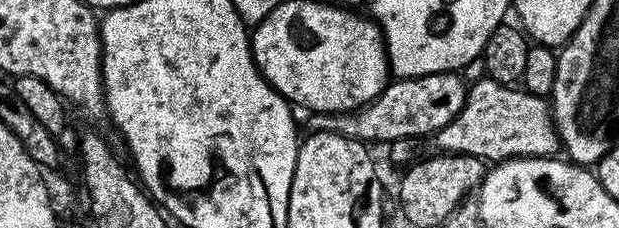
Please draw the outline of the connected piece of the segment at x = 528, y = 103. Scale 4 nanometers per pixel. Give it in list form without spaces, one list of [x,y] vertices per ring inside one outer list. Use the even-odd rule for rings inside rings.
[[[480,77],[476,83],[472,82],[467,89],[467,100],[461,109],[461,113],[457,113],[457,117],[453,117],[453,121],[449,121],[449,125],[445,125],[445,129],[441,129],[433,136],[433,143],[436,143],[438,150],[443,153],[453,155],[472,155],[484,161],[502,161],[505,159],[545,159],[554,156],[560,150],[559,131],[555,128],[555,117],[551,113],[551,104],[544,96],[530,95],[528,91],[520,89],[515,85],[506,83],[498,83],[486,77]]]

